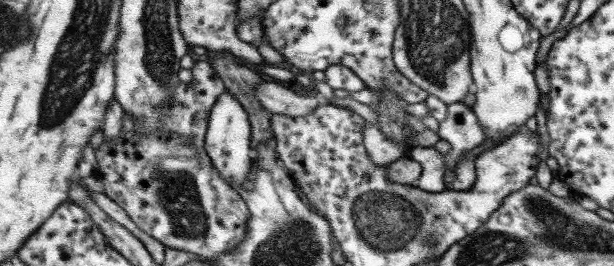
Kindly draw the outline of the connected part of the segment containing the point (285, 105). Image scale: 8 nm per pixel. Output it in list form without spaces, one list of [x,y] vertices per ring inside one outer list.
[[[276,81],[262,82],[256,88],[256,97],[273,115],[282,114],[282,116],[292,116],[292,118],[312,114],[314,110],[318,110],[322,102],[318,97],[298,96],[296,90],[284,88]]]

